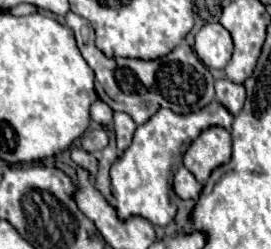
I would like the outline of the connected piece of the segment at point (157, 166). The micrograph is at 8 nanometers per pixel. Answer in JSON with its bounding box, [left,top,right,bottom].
[111,102,233,226]

